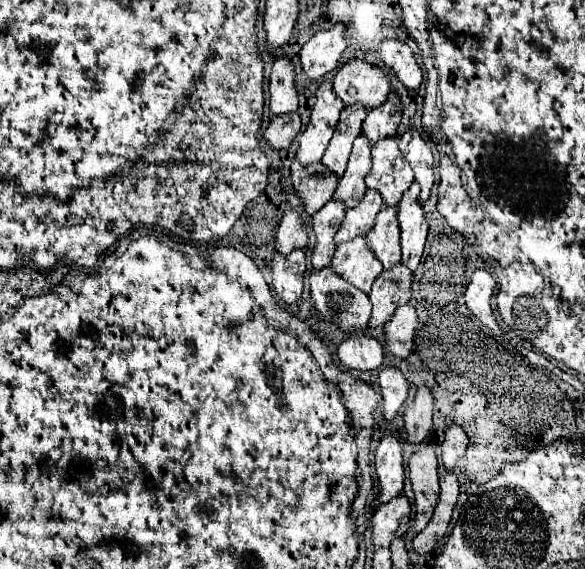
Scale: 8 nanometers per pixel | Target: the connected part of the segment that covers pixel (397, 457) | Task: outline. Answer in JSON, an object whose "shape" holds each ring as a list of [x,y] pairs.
{"shape":[[[395,430],[387,436],[381,438],[377,450],[375,450],[375,470],[377,470],[377,478],[379,478],[379,502],[373,502],[373,506],[377,504],[385,504],[391,498],[399,496],[403,490],[403,480],[405,480],[405,468],[403,468],[403,438],[401,434]]]}

